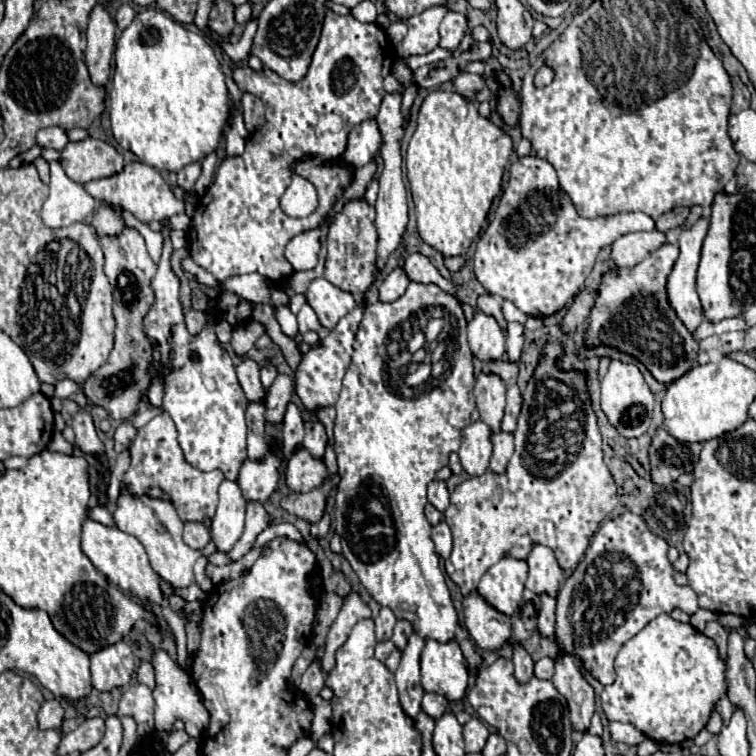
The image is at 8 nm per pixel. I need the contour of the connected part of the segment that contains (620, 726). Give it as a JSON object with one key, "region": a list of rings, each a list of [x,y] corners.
{"region":[[[611,723],[609,731],[611,731],[611,737],[615,741],[623,741],[627,745],[639,745],[641,741],[647,739],[647,735],[631,723]]]}

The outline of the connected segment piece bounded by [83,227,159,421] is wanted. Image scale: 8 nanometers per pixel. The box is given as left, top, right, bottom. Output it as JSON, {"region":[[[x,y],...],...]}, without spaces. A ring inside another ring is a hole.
{"region":[[[125,227],[117,235],[99,237],[99,243],[105,253],[105,275],[113,287],[113,315],[117,321],[115,329],[115,347],[109,355],[109,361],[99,367],[85,383],[83,391],[85,395],[99,407],[103,407],[113,419],[125,421],[131,415],[135,415],[143,395],[149,389],[149,367],[153,367],[151,373],[157,373],[159,365],[151,357],[151,343],[141,327],[143,315],[153,305],[153,291],[149,287],[157,265],[147,253],[145,239],[135,227]]]}

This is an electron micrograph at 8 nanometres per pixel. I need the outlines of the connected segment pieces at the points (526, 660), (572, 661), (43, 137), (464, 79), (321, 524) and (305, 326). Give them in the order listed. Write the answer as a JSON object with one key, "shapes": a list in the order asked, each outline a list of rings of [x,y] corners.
{"shapes":[[[[513,637],[507,641],[513,647],[513,665],[515,665],[515,675],[521,683],[527,683],[533,677],[533,659],[525,651],[523,645],[519,645]]],[[[559,653],[555,659],[553,685],[569,703],[573,727],[585,731],[595,713],[595,693],[581,669],[579,657],[573,657],[573,653]]],[[[47,127],[37,133],[37,145],[41,147],[51,147],[51,149],[61,151],[67,143],[69,143],[67,131],[61,127]]],[[[463,71],[463,73],[453,81],[453,85],[455,85],[455,91],[459,91],[463,97],[473,99],[475,93],[485,87],[485,81],[483,81],[479,75],[471,75],[471,73]]],[[[324,514],[322,519],[311,526],[311,533],[317,538],[326,536],[330,530],[331,519],[328,514]]],[[[305,303],[305,305],[301,307],[301,311],[297,313],[297,321],[299,333],[307,333],[307,331],[319,331],[319,327],[321,327],[321,323],[317,321],[315,311],[313,311],[308,303]]]]}

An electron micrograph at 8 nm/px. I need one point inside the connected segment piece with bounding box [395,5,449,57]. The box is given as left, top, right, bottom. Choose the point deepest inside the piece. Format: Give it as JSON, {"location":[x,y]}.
{"location":[423,35]}

